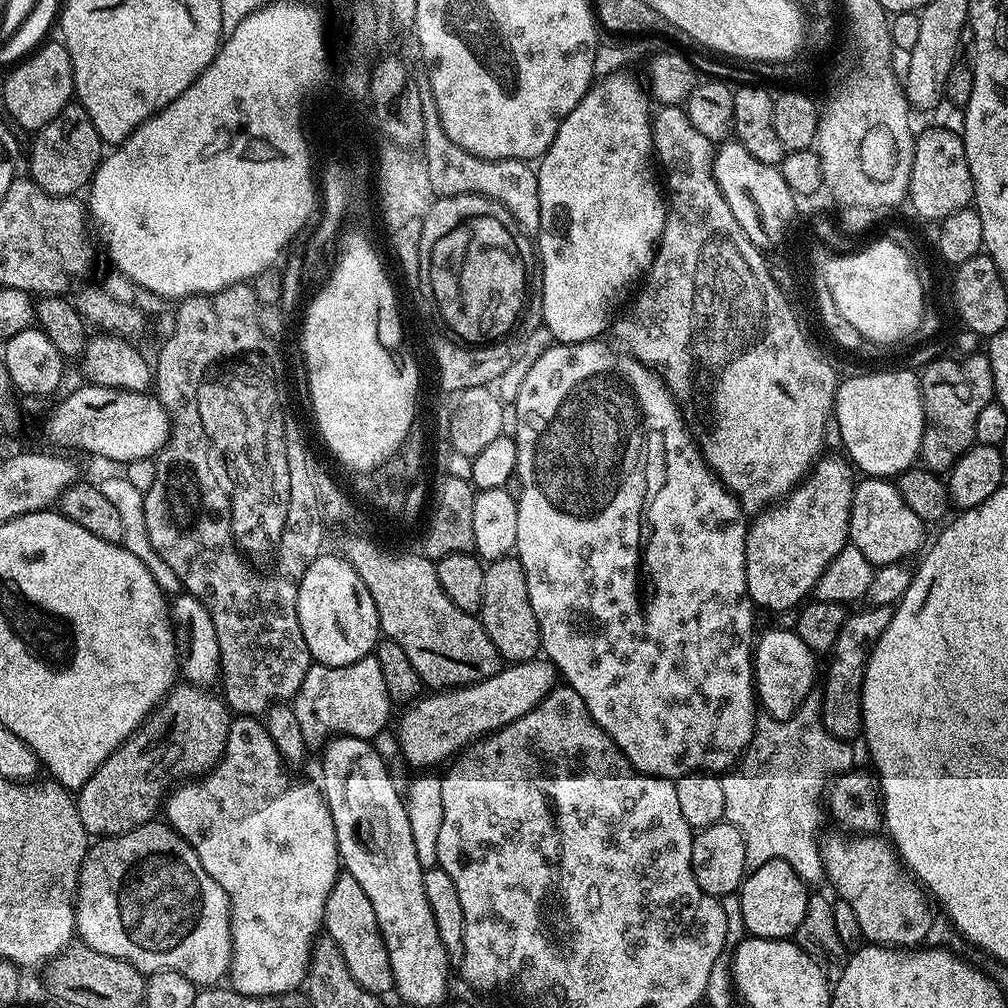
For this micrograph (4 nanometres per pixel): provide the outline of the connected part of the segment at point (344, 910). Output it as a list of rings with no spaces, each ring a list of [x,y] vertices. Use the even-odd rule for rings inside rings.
[[[342,874],[334,882],[330,898],[326,898],[322,928],[327,936],[338,942],[338,950],[342,950],[346,970],[350,970],[354,982],[358,982],[362,990],[372,992],[378,997],[383,997],[384,992],[393,991],[394,974],[390,966],[390,954],[380,933],[378,918],[374,918],[374,906],[370,898],[366,898],[366,890],[362,890],[358,878]]]

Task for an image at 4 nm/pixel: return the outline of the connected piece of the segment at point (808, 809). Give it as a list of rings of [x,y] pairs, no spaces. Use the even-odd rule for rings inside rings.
[[[812,691],[812,693],[800,704],[798,714],[791,716],[788,720],[776,720],[773,716],[767,714],[757,715],[756,729],[752,731],[752,740],[748,743],[747,748],[744,749],[743,756],[740,757],[738,763],[731,769],[731,771],[720,776],[720,781],[722,782],[722,794],[726,794],[724,820],[727,821],[727,823],[733,824],[742,834],[742,842],[746,842],[746,862],[748,863],[749,869],[762,866],[762,862],[785,860],[786,862],[790,862],[790,866],[794,866],[796,873],[801,876],[805,884],[809,886],[815,886],[819,880],[823,881],[825,879],[824,864],[820,860],[820,844],[818,843],[818,836],[816,840],[816,831],[820,828],[820,808],[822,812],[822,801],[826,796],[826,782],[831,781],[842,772],[851,772],[854,768],[854,764],[852,764],[853,745],[842,740],[834,739],[826,730],[826,726],[824,725],[824,715],[820,712],[820,698],[821,693],[819,691]]]

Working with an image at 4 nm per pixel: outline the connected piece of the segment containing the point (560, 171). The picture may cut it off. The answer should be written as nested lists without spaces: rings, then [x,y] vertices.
[[[608,74],[597,79],[589,88],[588,93],[570,110],[570,114],[558,126],[558,134],[554,134],[554,142],[544,151],[544,155],[538,161],[538,202],[540,203],[540,235],[535,237],[534,244],[540,247],[538,259],[542,279],[539,281],[542,286],[542,310],[544,311],[543,325],[548,327],[554,341],[562,344],[581,344],[587,340],[594,340],[603,337],[616,307],[624,300],[628,287],[639,281],[652,267],[652,259],[656,256],[656,250],[660,242],[660,235],[664,233],[664,223],[668,217],[666,207],[666,196],[662,191],[662,184],[656,181],[652,173],[652,160],[654,164],[654,149],[652,147],[652,118],[653,109],[648,109],[649,93],[645,85],[635,80],[632,76],[620,76],[622,74]]]

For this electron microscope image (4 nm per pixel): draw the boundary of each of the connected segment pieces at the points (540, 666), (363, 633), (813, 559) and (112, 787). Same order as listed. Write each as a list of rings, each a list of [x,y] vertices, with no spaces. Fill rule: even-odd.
[[[537,658],[521,664],[509,663],[501,667],[497,676],[486,678],[481,684],[425,695],[417,699],[400,720],[400,748],[412,764],[440,764],[447,756],[455,757],[489,732],[497,732],[534,710],[557,684],[558,673],[551,660]]]
[[[321,554],[317,560],[310,562],[306,574],[300,579],[296,609],[298,622],[302,626],[302,638],[306,638],[306,646],[317,664],[350,666],[363,656],[373,655],[376,645],[379,644],[376,638],[378,610],[374,606],[370,590],[366,588],[366,582],[358,576],[350,562],[339,560],[332,554]]]
[[[826,456],[817,459],[808,475],[783,500],[763,509],[753,519],[757,520],[747,525],[744,537],[746,586],[748,597],[757,609],[769,608],[772,612],[784,612],[787,608],[795,609],[803,605],[813,595],[818,578],[827,570],[830,561],[849,543],[848,519],[852,509],[854,468],[847,459],[839,460],[836,456]]]
[[[187,682],[173,687],[156,705],[151,716],[136,729],[136,733],[122,746],[118,746],[118,750],[114,750],[114,754],[110,754],[110,758],[106,758],[106,762],[98,766],[98,770],[94,770],[91,778],[74,796],[78,818],[82,818],[82,826],[88,831],[89,837],[121,836],[138,826],[153,823],[157,819],[156,811],[159,808],[161,811],[175,780],[192,782],[207,776],[216,767],[224,756],[233,717],[223,699],[219,695],[211,696],[212,694],[203,688],[193,688]]]

